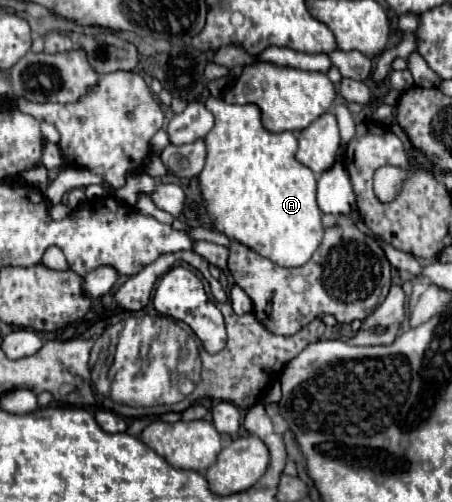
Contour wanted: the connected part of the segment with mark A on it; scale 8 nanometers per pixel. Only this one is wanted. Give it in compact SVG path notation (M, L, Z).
M209 96L205 108L215 116L215 126L205 136L207 162L199 174L201 196L213 218L213 226L235 238L237 242L257 250L257 254L277 262L279 266L303 266L319 248L323 238L321 210L315 200L315 174L295 160L297 138L293 132L273 134L261 124L261 110L255 104L227 104L221 98Z

